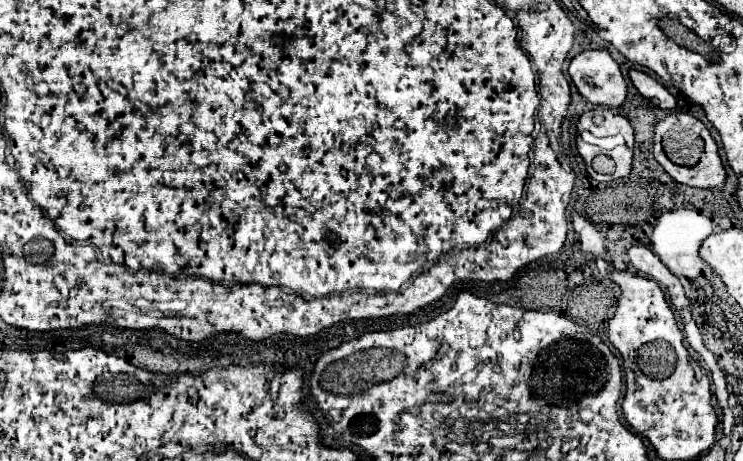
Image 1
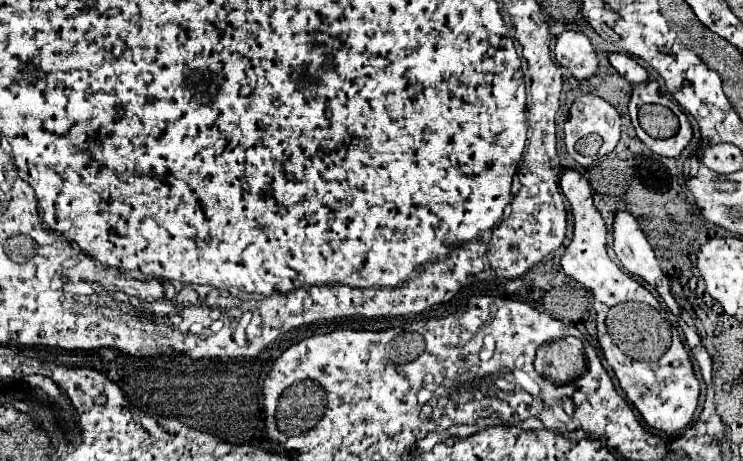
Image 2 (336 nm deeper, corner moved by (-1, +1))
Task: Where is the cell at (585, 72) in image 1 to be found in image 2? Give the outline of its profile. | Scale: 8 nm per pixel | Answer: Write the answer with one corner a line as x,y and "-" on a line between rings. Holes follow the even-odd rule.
563,31
557,37
555,59
569,69
575,79
587,79
597,71
597,53
589,37
579,31

